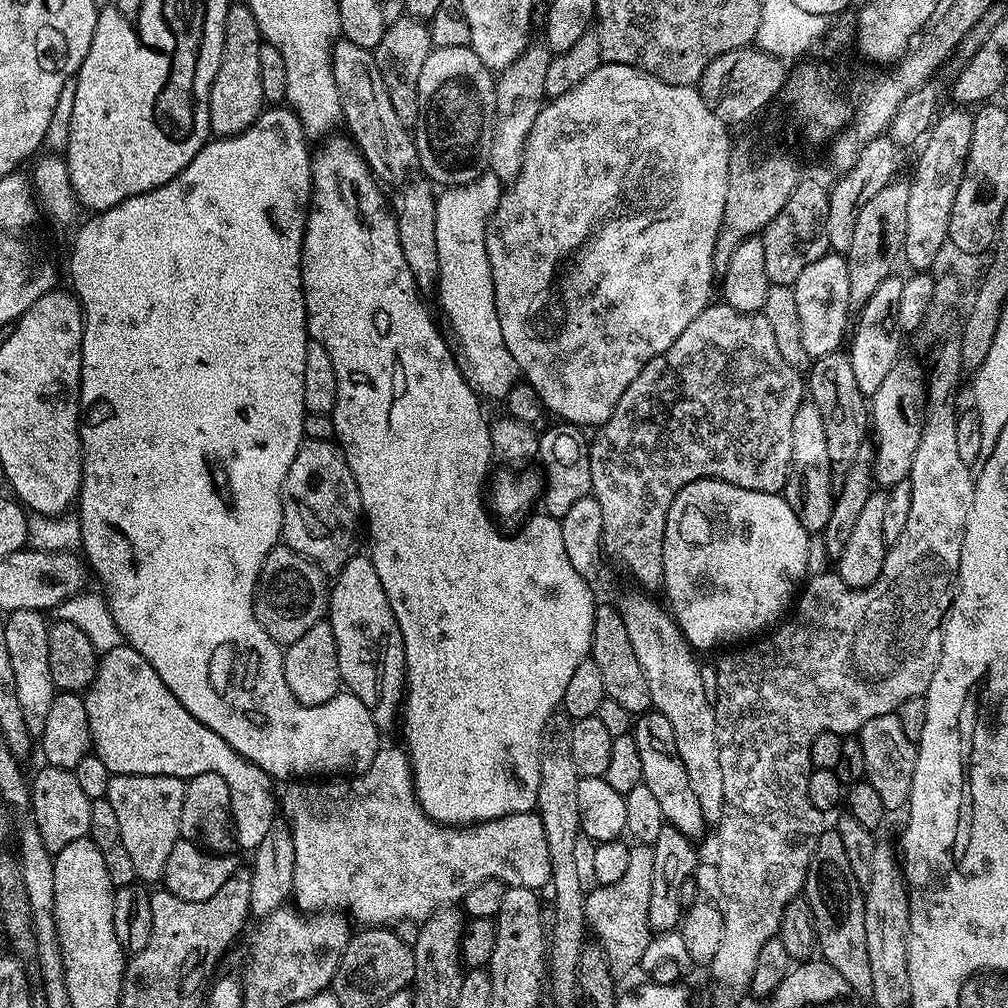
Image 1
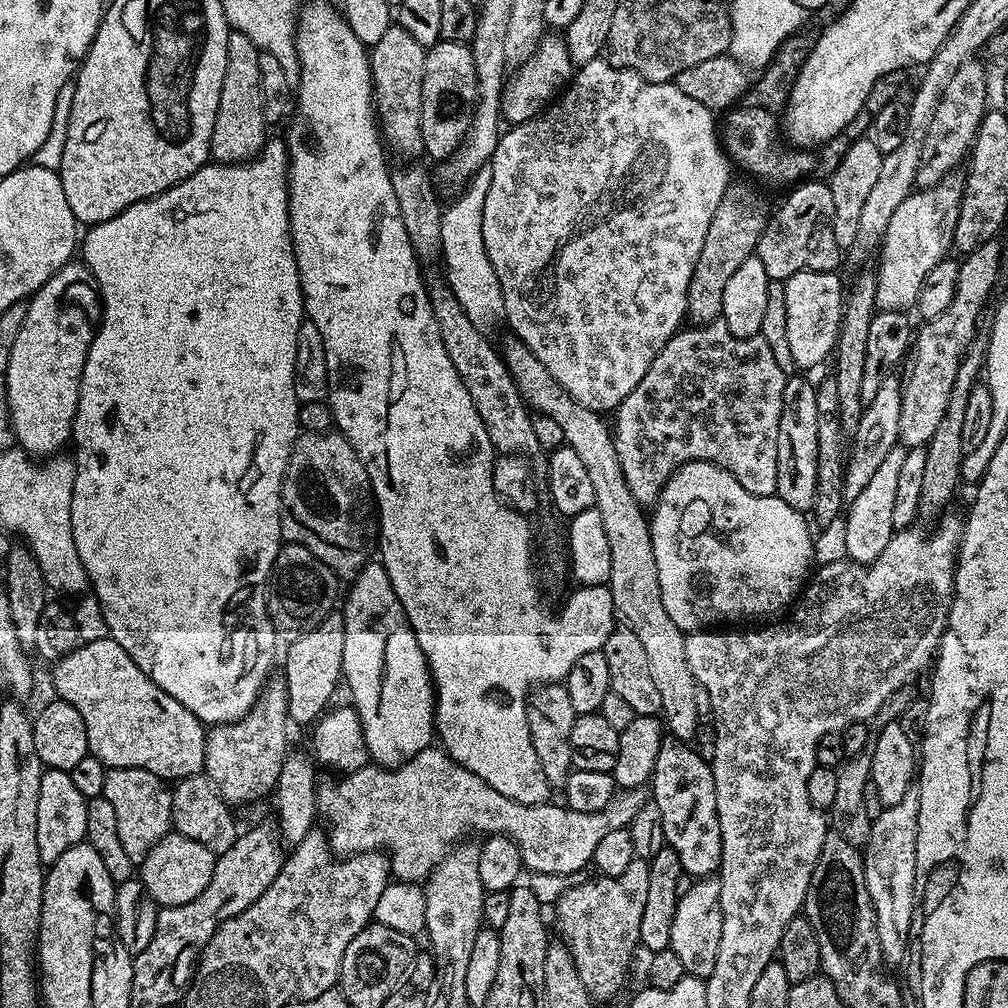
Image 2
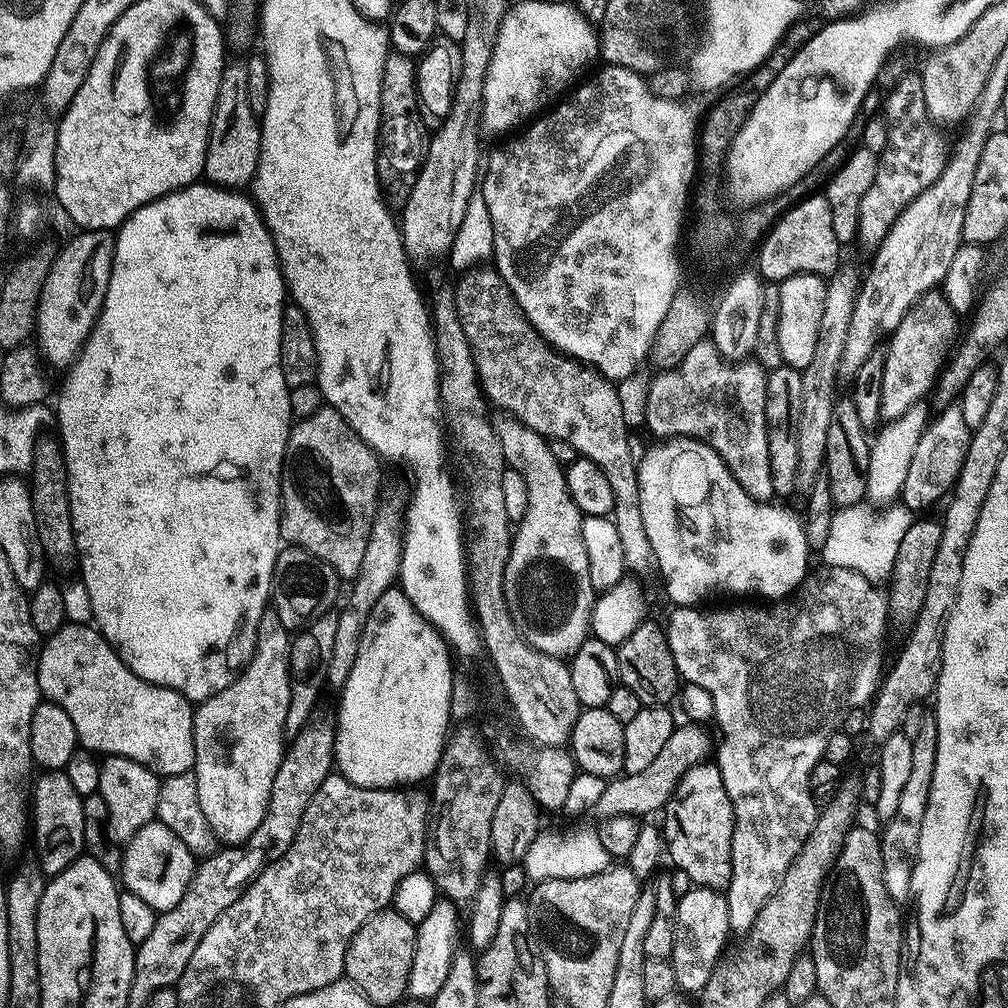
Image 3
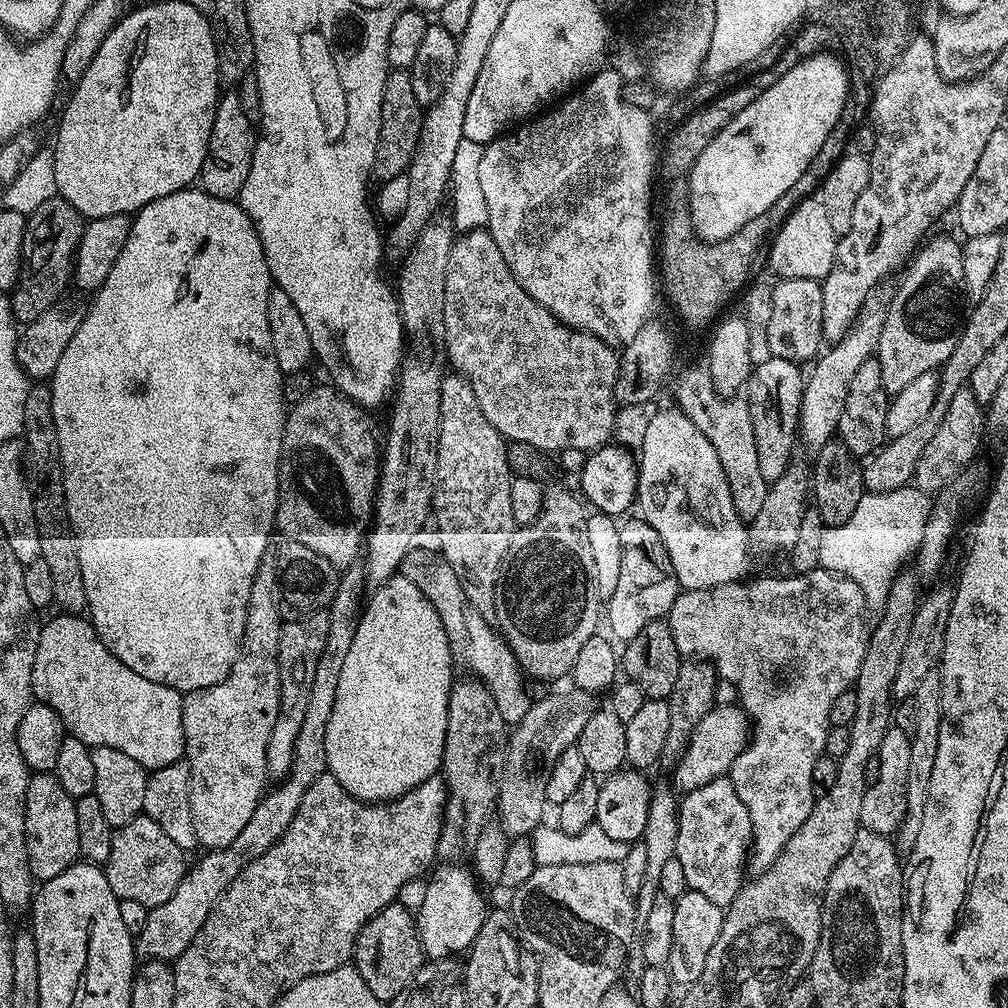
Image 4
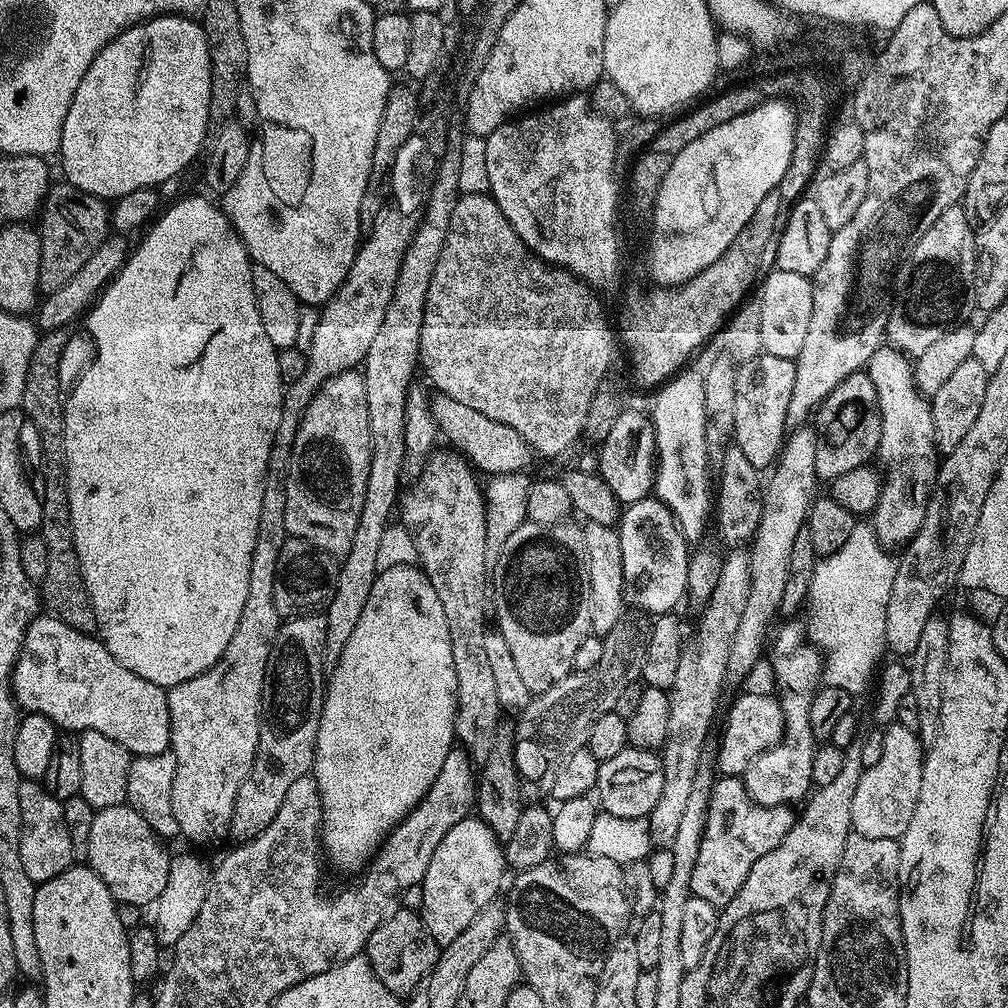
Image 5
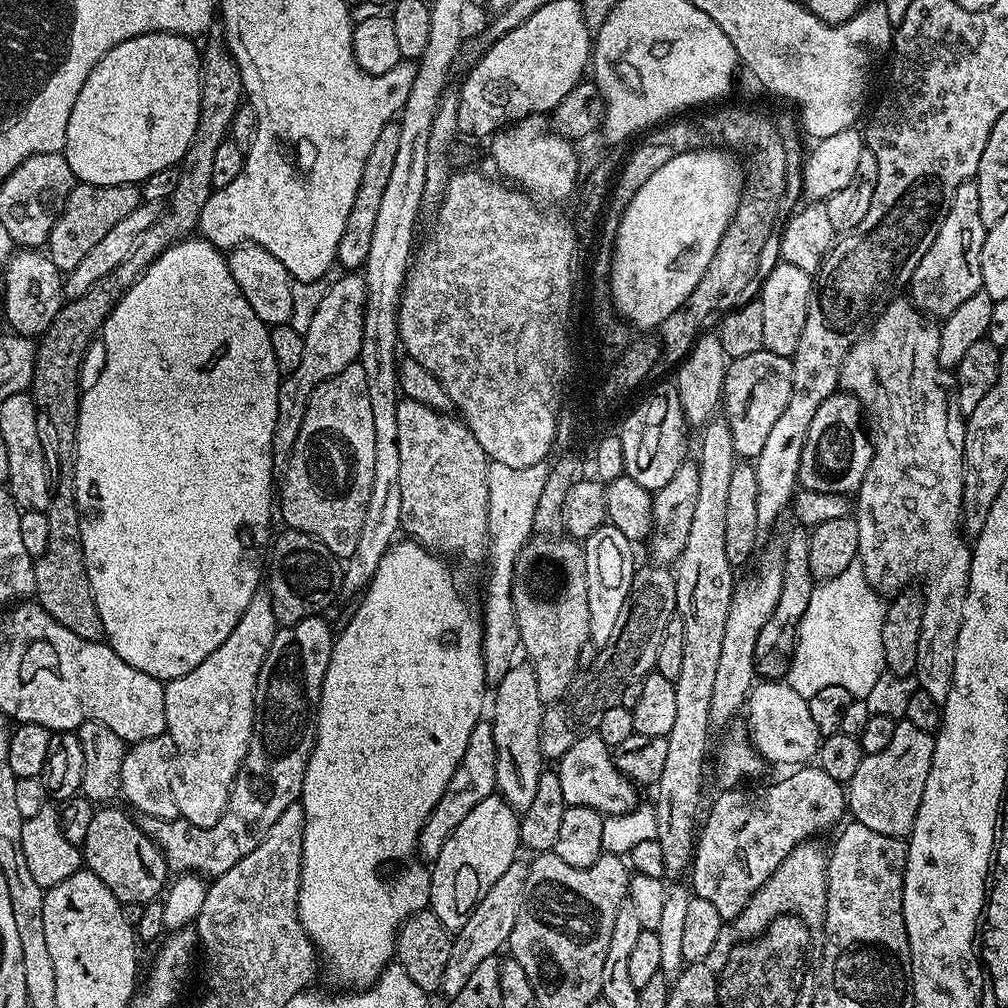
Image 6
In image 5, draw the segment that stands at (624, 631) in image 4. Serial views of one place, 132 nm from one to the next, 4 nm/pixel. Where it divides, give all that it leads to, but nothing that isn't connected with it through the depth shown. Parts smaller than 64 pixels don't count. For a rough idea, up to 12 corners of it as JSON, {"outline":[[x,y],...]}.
{"outline":[[655,495],[618,521],[624,599],[668,614],[690,544]]}

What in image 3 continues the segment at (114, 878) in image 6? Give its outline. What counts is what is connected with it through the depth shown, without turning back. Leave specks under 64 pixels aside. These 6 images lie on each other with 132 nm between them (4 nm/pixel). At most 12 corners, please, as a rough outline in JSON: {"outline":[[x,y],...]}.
{"outline":[[154,819],[123,845],[118,876],[157,914],[182,902],[198,860]]}

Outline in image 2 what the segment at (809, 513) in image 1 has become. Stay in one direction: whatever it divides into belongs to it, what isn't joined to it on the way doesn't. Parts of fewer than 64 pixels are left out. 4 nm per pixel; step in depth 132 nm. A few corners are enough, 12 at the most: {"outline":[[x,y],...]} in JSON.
{"outline":[[784,381],[776,496],[811,513],[818,486],[818,398]]}

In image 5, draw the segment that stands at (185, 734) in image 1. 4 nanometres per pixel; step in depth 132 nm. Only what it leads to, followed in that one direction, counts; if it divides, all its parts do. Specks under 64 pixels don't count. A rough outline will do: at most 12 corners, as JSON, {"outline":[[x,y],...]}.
{"outline":[[37,615],[12,672],[25,713],[133,757],[172,743],[167,691],[103,640]]}

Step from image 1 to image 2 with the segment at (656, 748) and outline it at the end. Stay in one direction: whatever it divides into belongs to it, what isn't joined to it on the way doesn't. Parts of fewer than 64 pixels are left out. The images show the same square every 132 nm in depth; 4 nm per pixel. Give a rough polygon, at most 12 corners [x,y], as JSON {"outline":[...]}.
{"outline":[[665,735],[650,781],[685,873],[719,873],[711,763]]}

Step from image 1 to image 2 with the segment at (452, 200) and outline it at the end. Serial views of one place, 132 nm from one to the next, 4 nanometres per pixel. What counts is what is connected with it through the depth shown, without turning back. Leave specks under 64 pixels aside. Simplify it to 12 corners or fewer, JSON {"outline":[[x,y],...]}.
{"outline":[[491,167],[440,217],[443,271],[470,322],[501,323],[504,299],[482,242]]}

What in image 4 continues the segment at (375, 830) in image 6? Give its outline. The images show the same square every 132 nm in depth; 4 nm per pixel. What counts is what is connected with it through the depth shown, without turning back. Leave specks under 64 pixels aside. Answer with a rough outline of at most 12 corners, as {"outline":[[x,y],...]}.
{"outline":[[408,577],[367,597],[328,772],[396,800],[444,762],[450,635]]}

